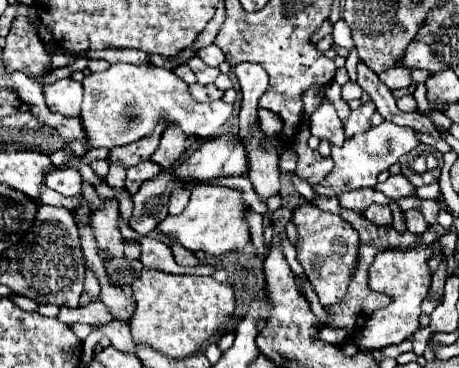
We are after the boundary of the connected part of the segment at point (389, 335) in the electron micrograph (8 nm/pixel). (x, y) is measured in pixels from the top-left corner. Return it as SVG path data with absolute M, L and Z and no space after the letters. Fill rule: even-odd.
M416 243L414 247L406 251L380 251L370 269L368 269L368 287L378 293L386 293L392 299L392 305L386 309L374 311L372 317L368 317L368 323L360 329L358 347L360 349L382 349L388 345L398 345L404 339L410 339L414 331L418 331L418 317L420 317L420 303L428 295L428 287L432 280L432 274L428 269L428 259L434 253L432 245Z

